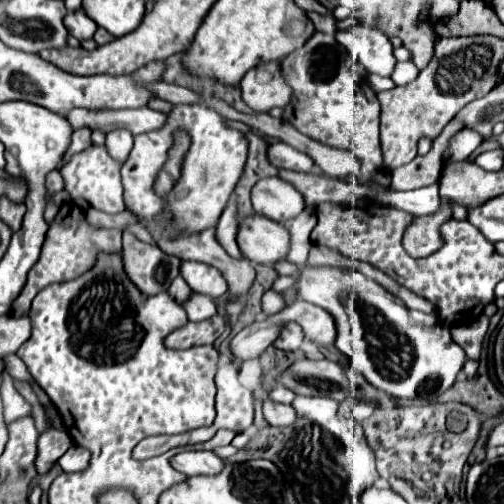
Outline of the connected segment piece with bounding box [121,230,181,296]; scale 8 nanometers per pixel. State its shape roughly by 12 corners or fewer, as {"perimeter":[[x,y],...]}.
{"perimeter":[[123,230],[127,278],[155,296],[179,276],[181,260]]}

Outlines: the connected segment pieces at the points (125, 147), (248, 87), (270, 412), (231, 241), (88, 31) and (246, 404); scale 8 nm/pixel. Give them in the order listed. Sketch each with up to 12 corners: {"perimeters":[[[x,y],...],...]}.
{"perimeters":[[[129,130],[107,134],[105,146],[123,164],[133,148]],[[279,62],[249,70],[241,98],[253,112],[283,108],[291,88]],[[263,402],[271,426],[289,426],[297,420],[293,406]],[[231,198],[215,226],[219,244],[229,256],[241,258],[235,242],[237,204]],[[83,10],[69,12],[65,26],[79,42],[93,38],[95,24]],[[233,362],[219,364],[213,426],[245,432],[253,394]]]}

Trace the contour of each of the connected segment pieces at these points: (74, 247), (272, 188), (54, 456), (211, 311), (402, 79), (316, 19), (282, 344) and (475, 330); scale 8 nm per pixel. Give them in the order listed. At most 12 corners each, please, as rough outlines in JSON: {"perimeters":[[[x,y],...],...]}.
{"perimeters":[[[61,204],[41,256],[15,298],[27,316],[49,284],[83,276],[99,252],[121,250],[121,230],[91,228]],[[279,176],[251,190],[257,214],[291,220],[305,208],[303,196]],[[45,406],[47,428],[37,442],[37,472],[47,474],[73,444],[53,426],[57,410]],[[193,292],[185,304],[191,322],[215,316],[209,296]],[[397,62],[391,72],[395,84],[407,84],[419,68],[411,62]],[[307,12],[315,30],[335,34],[335,18],[331,14]],[[285,324],[275,340],[275,348],[299,350],[305,342],[303,330]],[[489,318],[451,328],[469,360],[479,360]]]}

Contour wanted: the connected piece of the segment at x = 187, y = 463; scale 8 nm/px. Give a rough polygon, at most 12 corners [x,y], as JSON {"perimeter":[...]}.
{"perimeter":[[179,452],[171,466],[185,476],[219,474],[223,460],[213,452]]}

